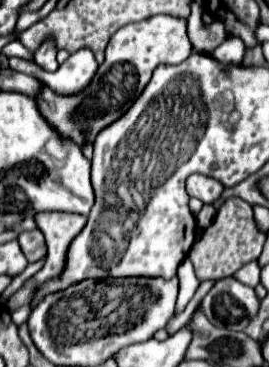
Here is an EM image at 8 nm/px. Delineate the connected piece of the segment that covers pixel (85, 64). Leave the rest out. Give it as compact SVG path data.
M80 49L76 53L72 53L54 73L48 73L40 67L36 67L36 71L32 73L34 77L40 77L50 89L54 89L60 95L66 93L76 93L80 89L84 89L94 73L98 69L98 63L94 59L94 53L90 49Z

